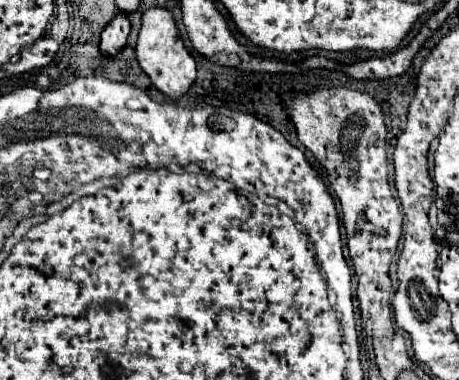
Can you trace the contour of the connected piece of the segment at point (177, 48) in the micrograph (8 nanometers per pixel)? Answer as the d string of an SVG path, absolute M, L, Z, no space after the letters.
M156 5L142 15L142 29L138 33L136 57L142 71L152 79L152 85L158 91L166 93L170 99L178 99L180 95L184 95L196 79L196 61L192 53L186 49L184 39L180 37L172 11L166 7Z

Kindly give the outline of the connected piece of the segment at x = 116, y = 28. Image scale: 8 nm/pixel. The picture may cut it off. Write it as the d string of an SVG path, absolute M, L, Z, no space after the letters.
M116 13L116 17L108 23L108 27L102 31L100 49L104 55L116 55L128 39L130 33L130 21L126 13Z

